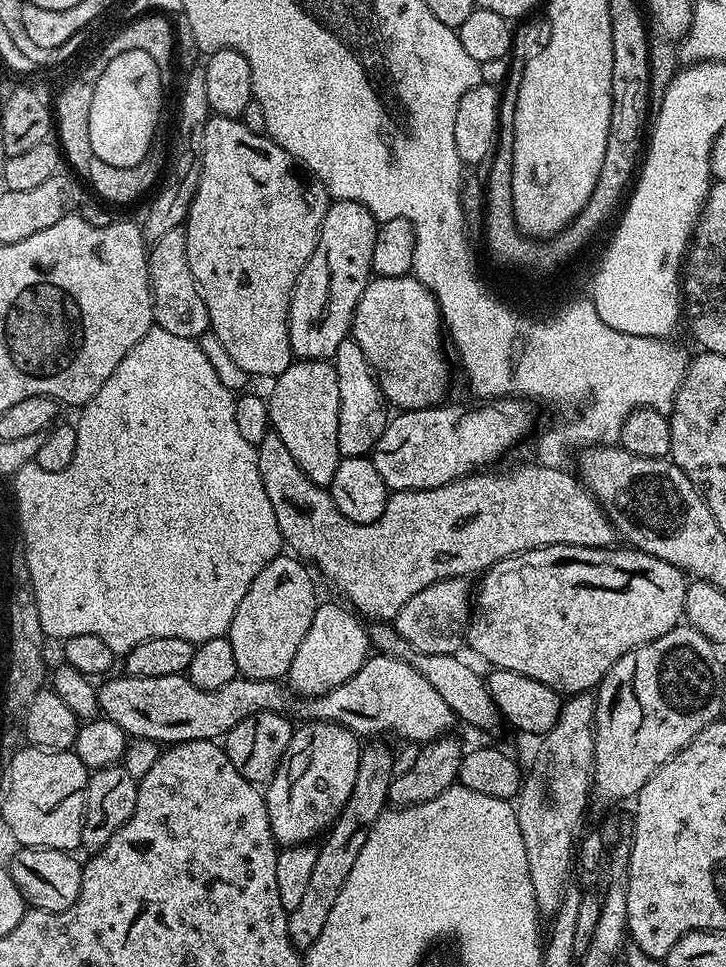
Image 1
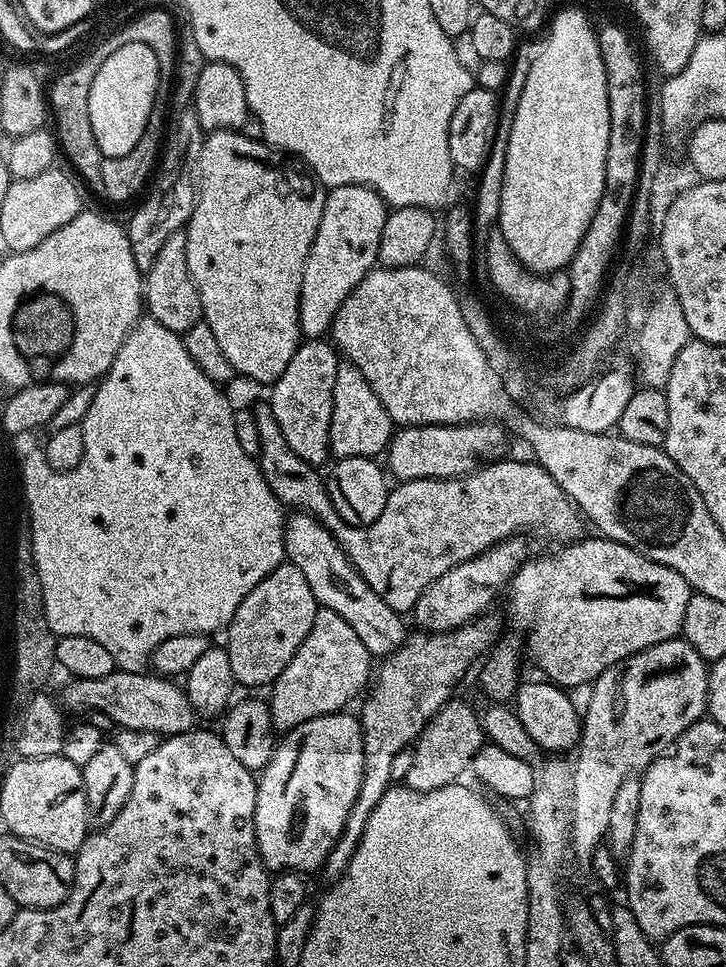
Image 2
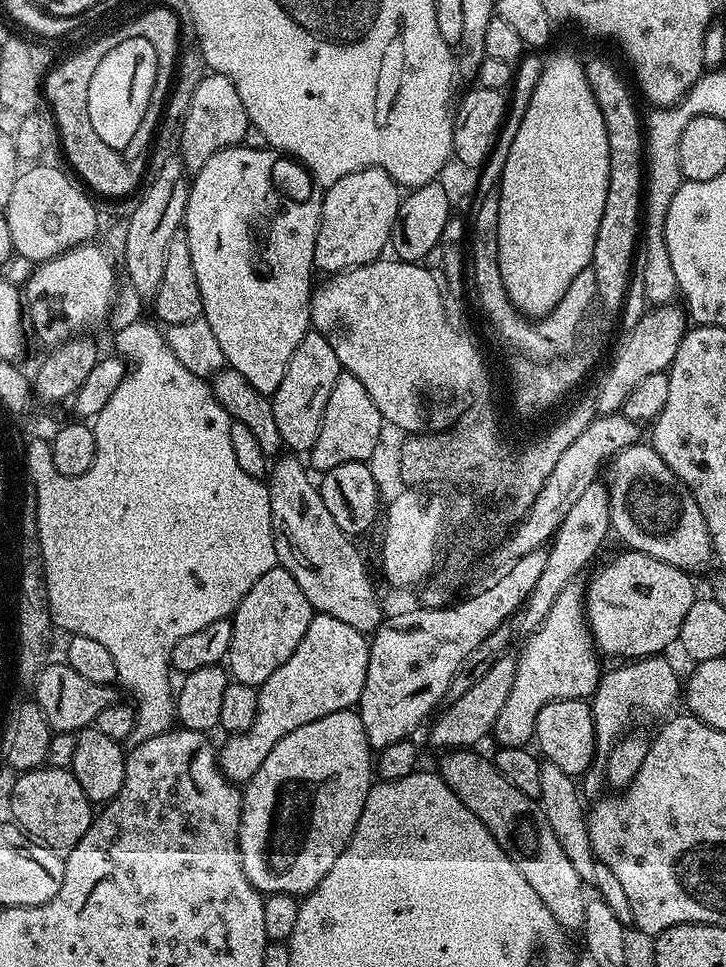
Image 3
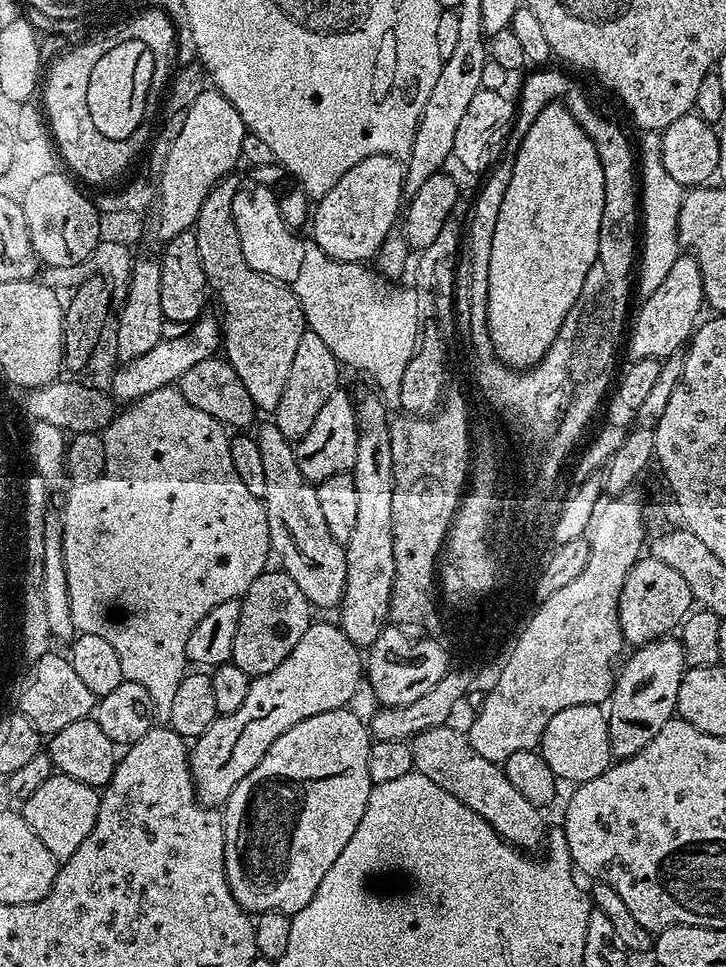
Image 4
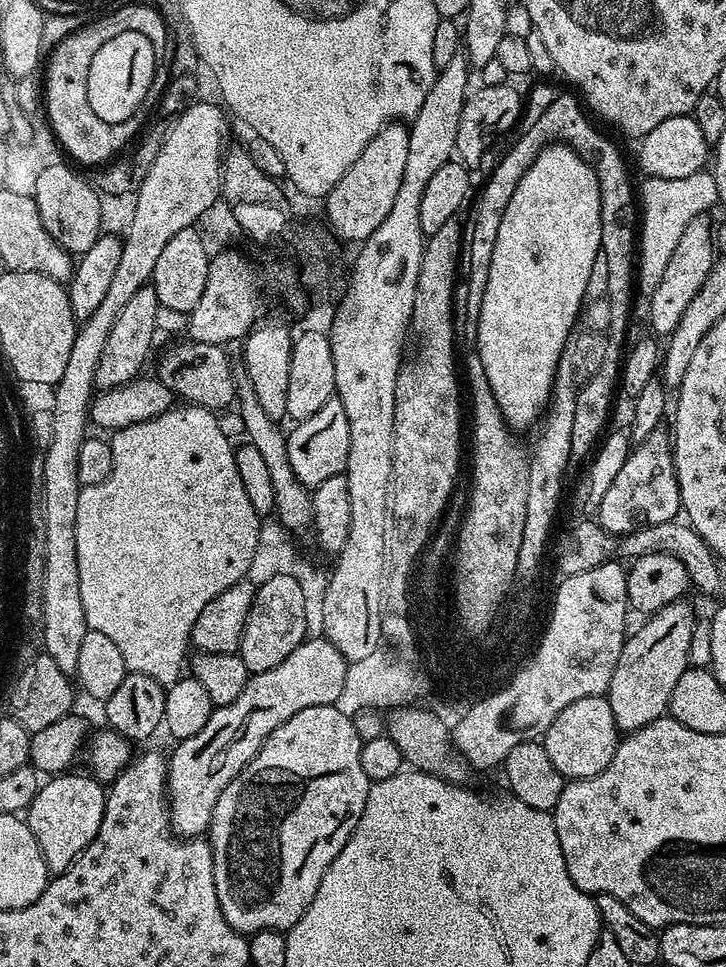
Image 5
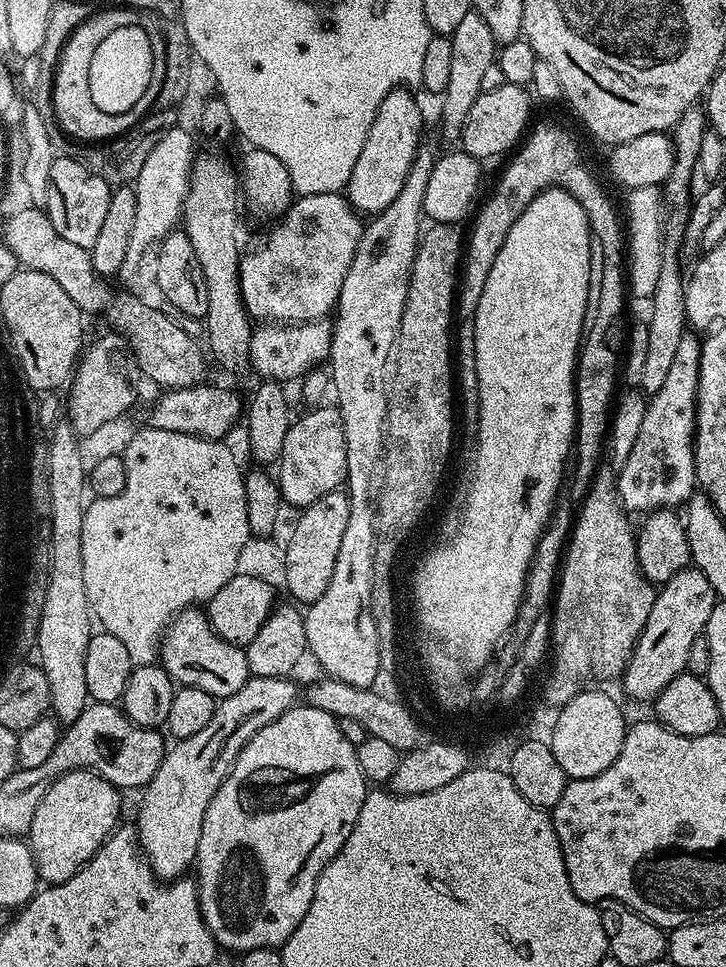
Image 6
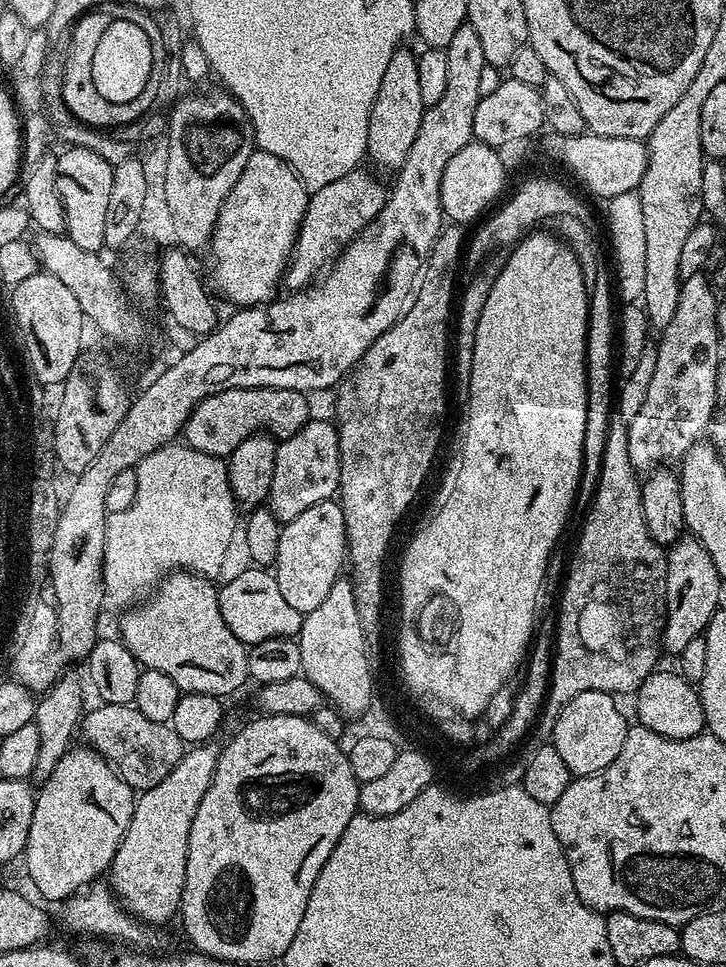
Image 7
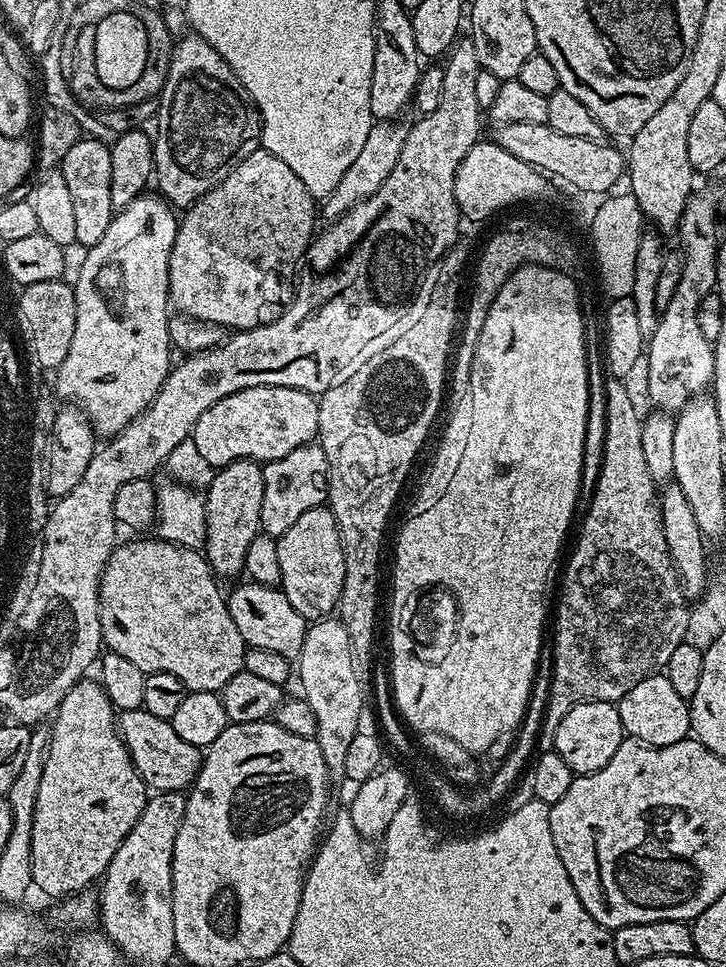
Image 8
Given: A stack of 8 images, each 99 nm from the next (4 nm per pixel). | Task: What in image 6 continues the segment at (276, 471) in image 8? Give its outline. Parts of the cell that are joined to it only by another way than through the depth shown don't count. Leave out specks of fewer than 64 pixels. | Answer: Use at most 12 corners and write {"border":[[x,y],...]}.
{"border":[[340,410],[293,419],[280,499],[298,509],[348,479]]}

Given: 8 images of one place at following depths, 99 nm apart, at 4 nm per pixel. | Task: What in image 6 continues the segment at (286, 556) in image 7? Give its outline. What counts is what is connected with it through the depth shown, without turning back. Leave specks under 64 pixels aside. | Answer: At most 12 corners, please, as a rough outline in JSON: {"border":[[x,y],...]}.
{"border":[[337,490],[301,511],[283,587],[297,605],[326,594],[350,518]]}

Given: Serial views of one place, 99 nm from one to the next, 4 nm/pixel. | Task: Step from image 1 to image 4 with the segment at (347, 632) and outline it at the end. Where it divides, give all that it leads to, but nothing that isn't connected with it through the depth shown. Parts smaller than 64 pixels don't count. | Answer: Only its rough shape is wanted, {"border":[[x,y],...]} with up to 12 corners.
{"border":[[314,622],[234,714],[196,737],[196,798],[222,806],[298,722],[351,705],[362,652]]}

